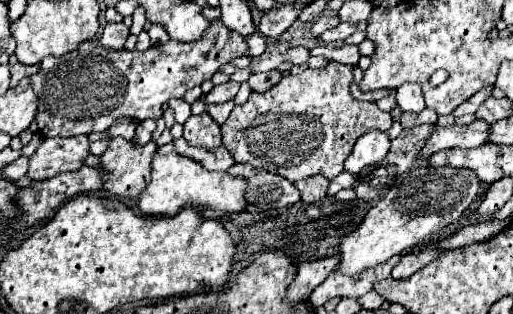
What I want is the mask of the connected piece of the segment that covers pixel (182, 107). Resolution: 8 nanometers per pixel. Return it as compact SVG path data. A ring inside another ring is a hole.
M171 98L168 101L168 106L173 108L175 120L177 120L179 124L185 124L185 120L191 116L191 106L189 106L187 102L183 102L182 99Z

